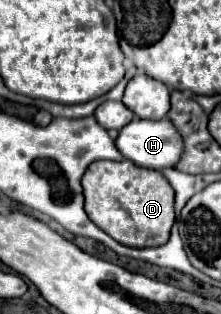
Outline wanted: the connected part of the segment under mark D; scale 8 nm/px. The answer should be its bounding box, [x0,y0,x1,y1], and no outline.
[82,160,176,248]

